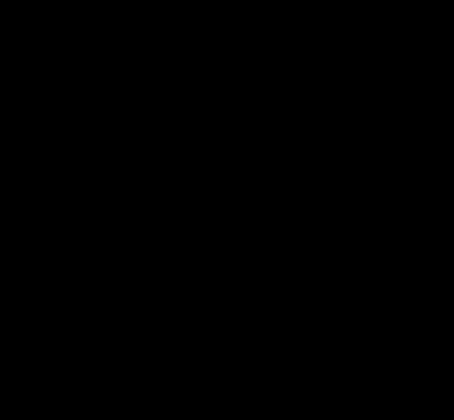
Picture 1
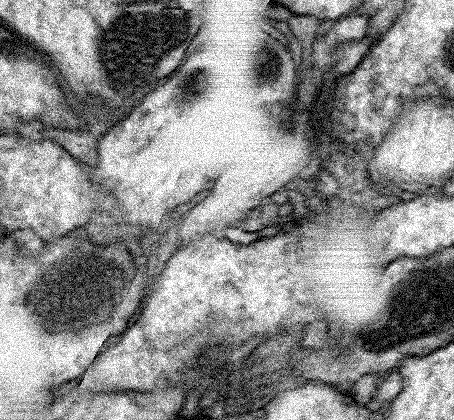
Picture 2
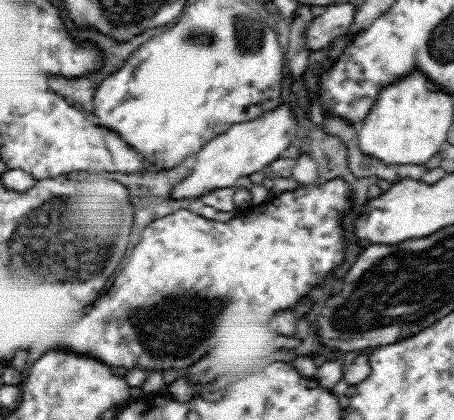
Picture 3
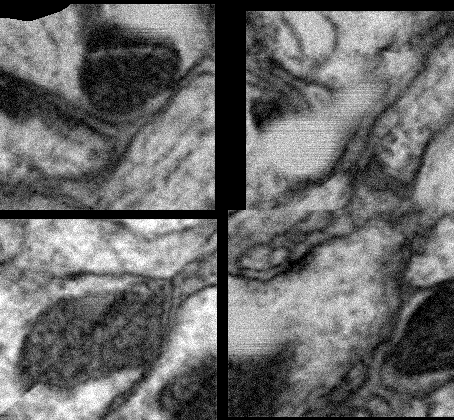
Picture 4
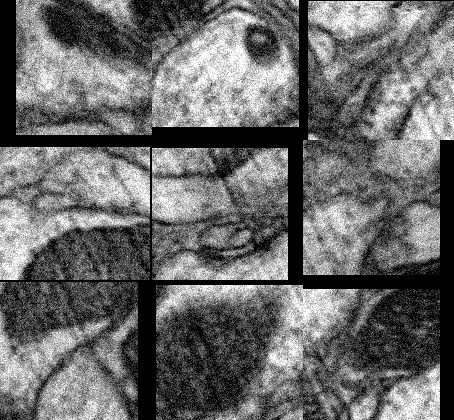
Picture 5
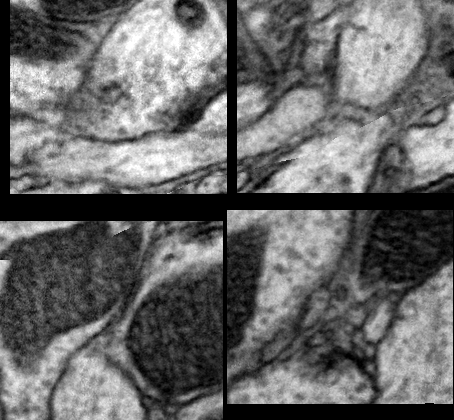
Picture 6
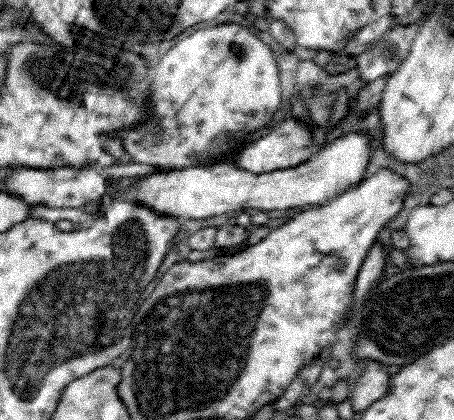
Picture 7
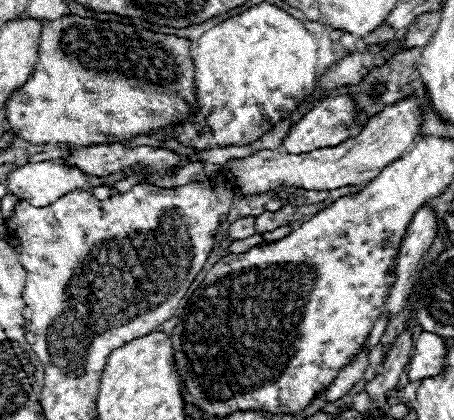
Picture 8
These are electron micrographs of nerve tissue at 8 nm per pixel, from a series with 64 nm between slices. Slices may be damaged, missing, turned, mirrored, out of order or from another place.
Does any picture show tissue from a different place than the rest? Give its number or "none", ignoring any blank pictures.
none

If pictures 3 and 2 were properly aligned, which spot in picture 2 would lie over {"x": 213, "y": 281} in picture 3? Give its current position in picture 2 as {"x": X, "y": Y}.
{"x": 242, "y": 303}

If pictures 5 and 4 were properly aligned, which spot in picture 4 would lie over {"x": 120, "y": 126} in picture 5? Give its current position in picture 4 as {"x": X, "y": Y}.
{"x": 83, "y": 198}

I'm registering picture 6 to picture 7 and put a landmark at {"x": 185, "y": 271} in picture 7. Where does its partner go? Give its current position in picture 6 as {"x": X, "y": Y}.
{"x": 179, "y": 249}

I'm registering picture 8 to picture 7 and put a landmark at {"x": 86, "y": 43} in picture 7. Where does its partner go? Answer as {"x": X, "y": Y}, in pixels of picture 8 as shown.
{"x": 119, "y": 36}

